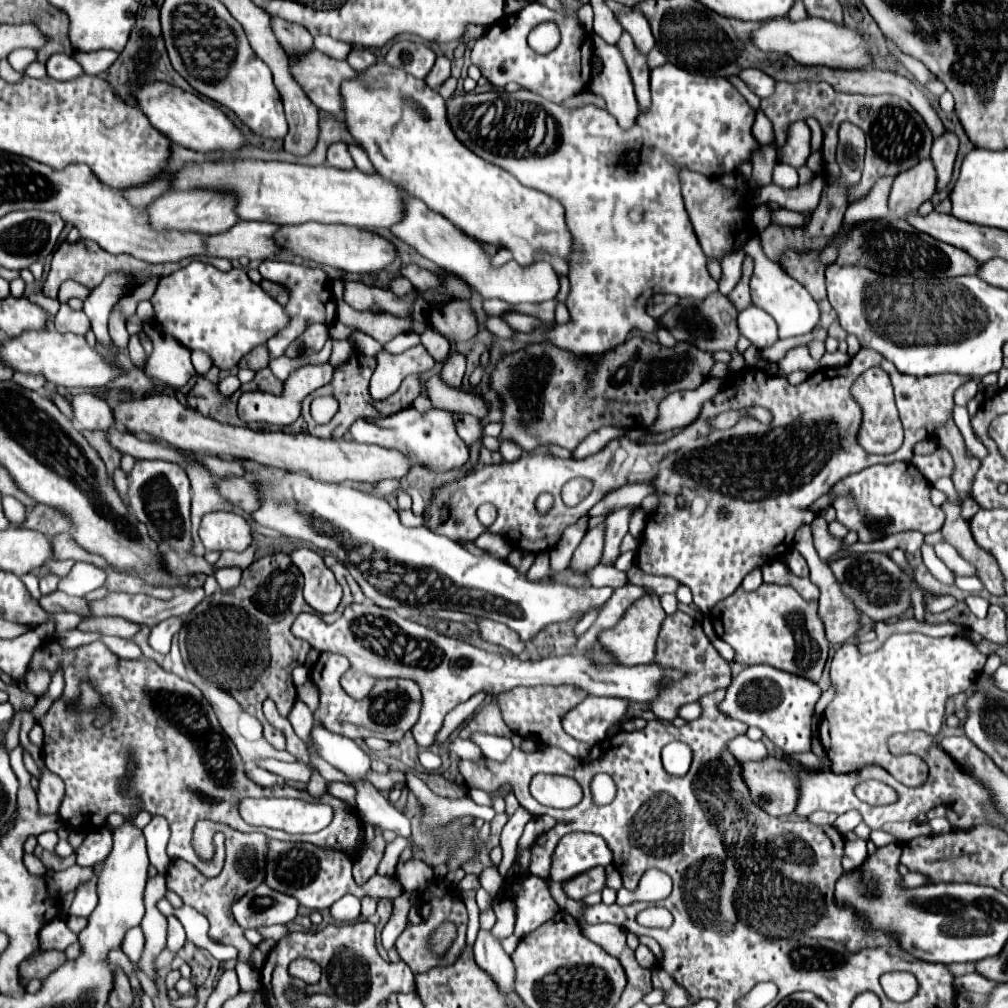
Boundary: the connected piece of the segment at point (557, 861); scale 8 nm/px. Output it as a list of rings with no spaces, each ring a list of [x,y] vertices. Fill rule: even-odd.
[[[569,833],[565,835],[551,857],[551,879],[563,883],[581,871],[597,865],[611,865],[613,855],[607,843],[591,833]]]

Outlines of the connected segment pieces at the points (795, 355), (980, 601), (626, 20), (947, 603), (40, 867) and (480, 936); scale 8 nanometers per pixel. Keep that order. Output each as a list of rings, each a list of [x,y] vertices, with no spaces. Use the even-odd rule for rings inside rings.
[[[795,347],[795,349],[789,349],[789,351],[785,353],[785,357],[779,361],[779,365],[781,365],[783,377],[787,377],[791,371],[797,371],[797,369],[807,369],[807,371],[819,369],[819,363],[811,359],[807,347]]]
[[[971,595],[971,597],[967,597],[965,601],[967,601],[969,609],[971,609],[971,611],[973,611],[977,617],[985,617],[985,615],[987,615],[989,601],[985,601],[983,597],[979,597],[979,595]]]
[[[623,7],[621,11],[617,11],[617,17],[619,17],[621,27],[631,33],[637,51],[647,55],[655,45],[655,39],[651,35],[651,27],[649,27],[647,19],[637,9],[631,9],[631,7]]]
[[[919,587],[919,591],[923,593],[923,607],[927,613],[941,613],[941,611],[951,609],[957,603],[957,599],[953,595],[931,595],[921,587]]]
[[[25,853],[23,855],[23,863],[25,863],[25,867],[31,871],[31,873],[37,873],[37,875],[43,875],[47,869],[45,869],[45,865],[33,855],[33,853]]]
[[[481,929],[477,933],[473,951],[475,951],[477,965],[489,971],[489,975],[499,983],[503,991],[511,991],[515,983],[515,967],[513,967],[511,957],[503,951],[501,939],[493,937],[491,931]]]

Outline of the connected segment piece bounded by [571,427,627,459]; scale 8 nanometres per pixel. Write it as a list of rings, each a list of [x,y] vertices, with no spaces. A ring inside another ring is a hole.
[[[601,427],[597,431],[593,431],[589,437],[585,437],[577,449],[571,453],[573,459],[585,459],[597,451],[601,451],[601,447],[605,447],[605,443],[609,443],[609,439],[613,437],[623,437],[627,435],[627,429],[617,429],[617,427]]]

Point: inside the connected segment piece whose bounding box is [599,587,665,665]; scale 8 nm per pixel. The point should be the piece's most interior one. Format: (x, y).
(632, 641)

